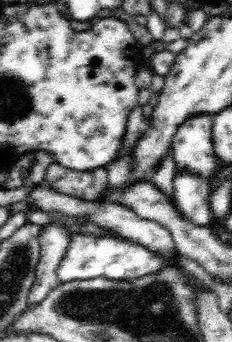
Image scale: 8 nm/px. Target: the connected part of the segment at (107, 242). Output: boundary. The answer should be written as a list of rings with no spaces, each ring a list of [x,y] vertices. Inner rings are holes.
[[[72,233],[69,237],[68,248],[57,271],[60,283],[96,278],[130,281],[158,273],[165,268],[162,257],[156,259],[156,255],[152,255],[142,245],[129,240],[122,240],[110,235],[96,236],[87,233]]]

